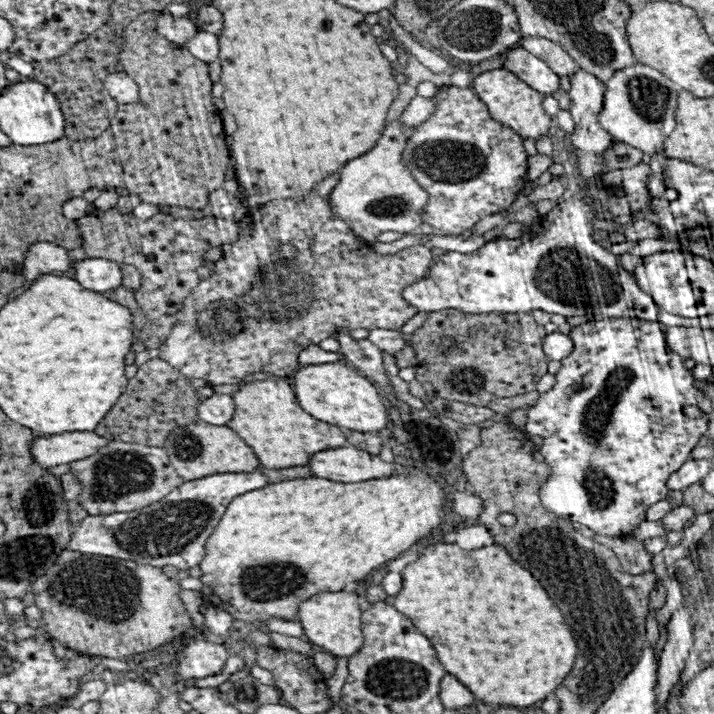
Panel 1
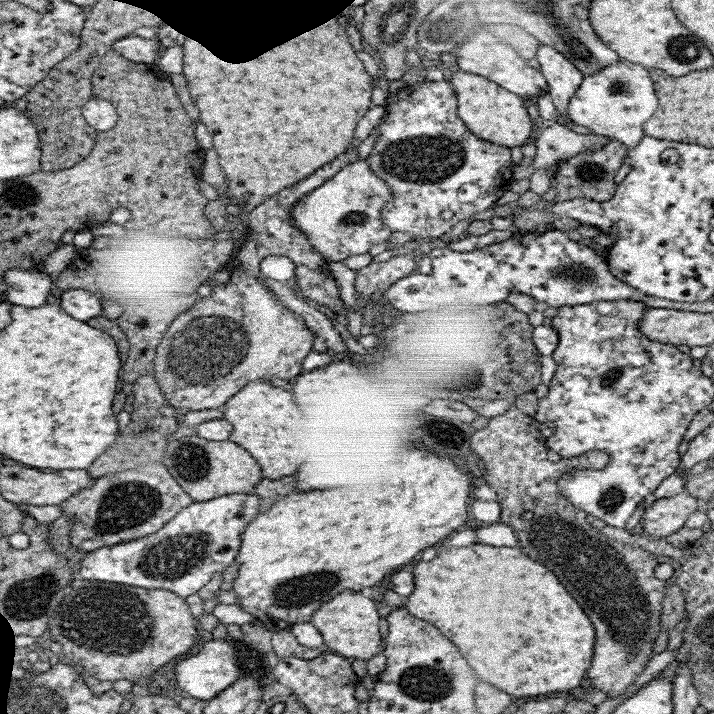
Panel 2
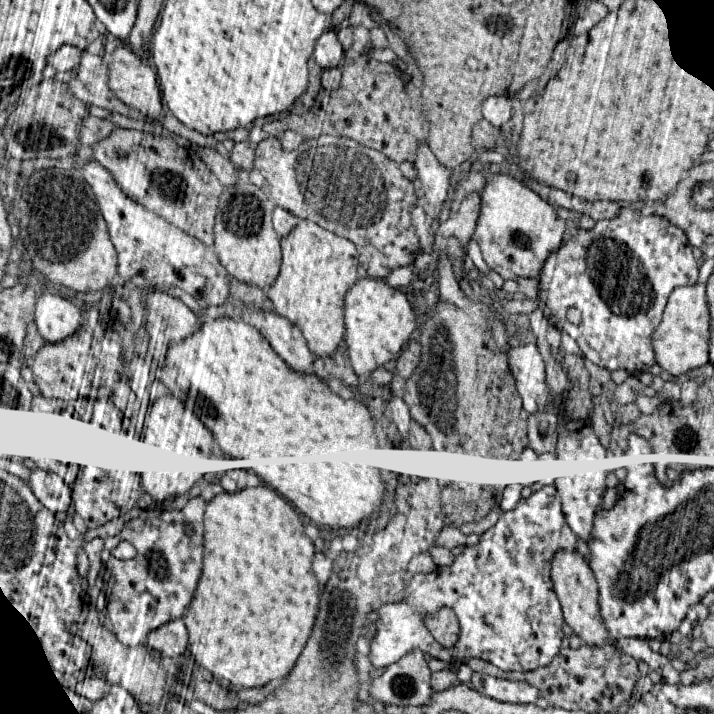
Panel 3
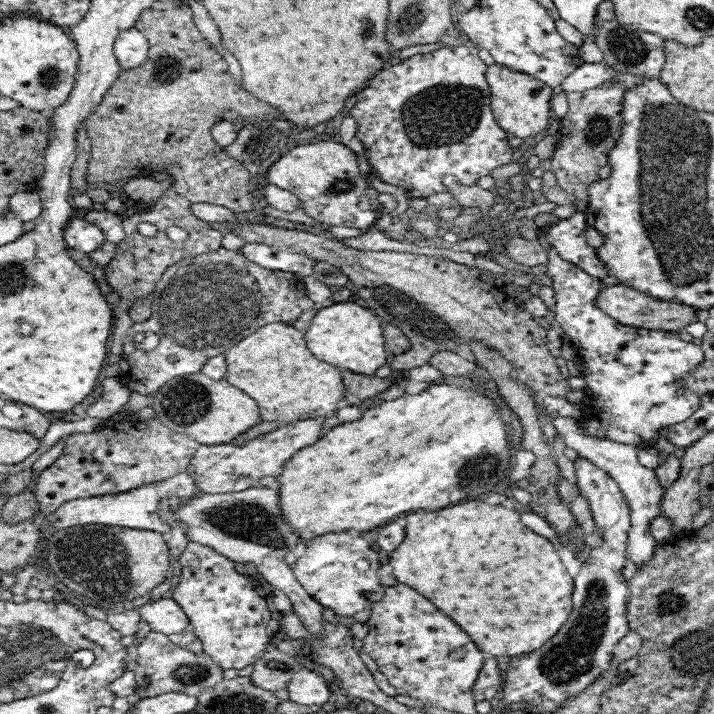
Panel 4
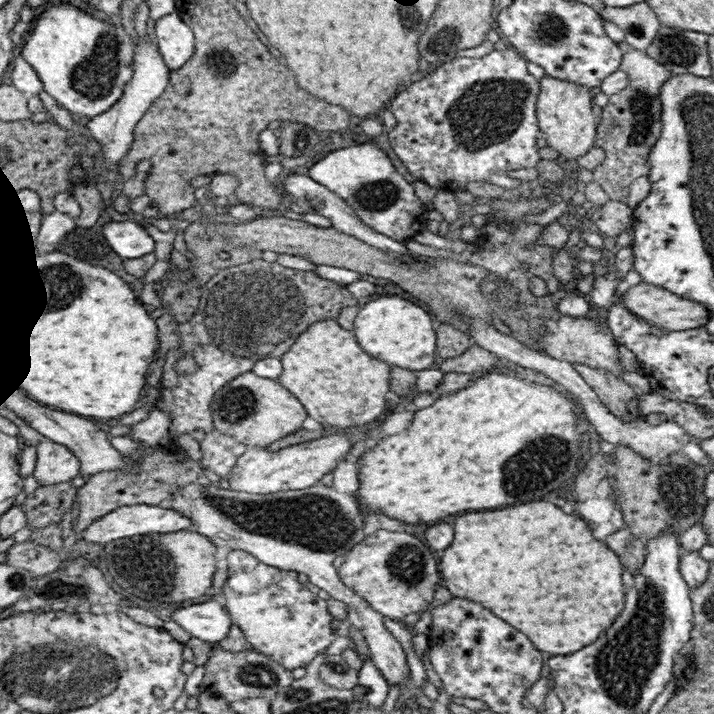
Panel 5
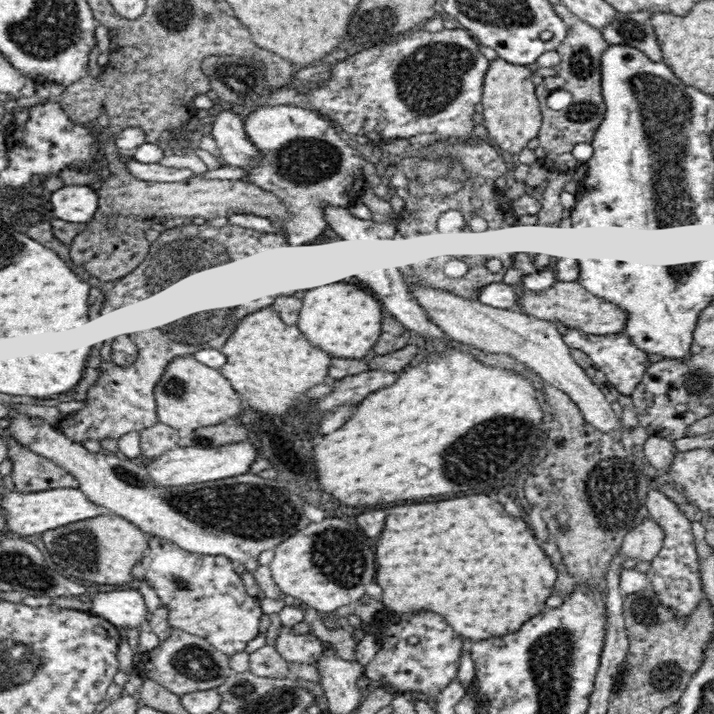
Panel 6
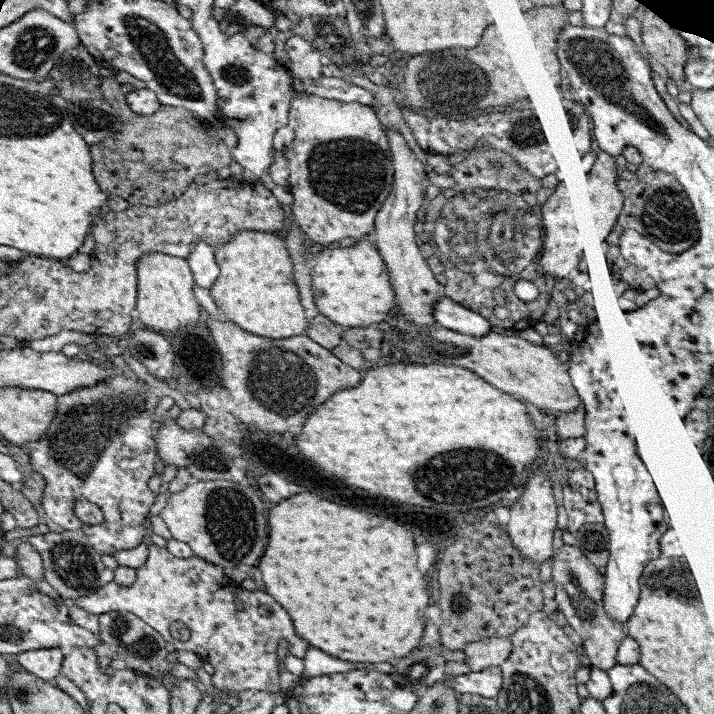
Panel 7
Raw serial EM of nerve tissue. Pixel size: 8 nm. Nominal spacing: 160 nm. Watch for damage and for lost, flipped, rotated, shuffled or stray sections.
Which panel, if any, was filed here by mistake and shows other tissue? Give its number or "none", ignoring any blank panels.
none

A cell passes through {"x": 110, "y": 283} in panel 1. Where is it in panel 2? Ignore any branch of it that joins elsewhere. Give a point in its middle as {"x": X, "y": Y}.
{"x": 81, "y": 306}

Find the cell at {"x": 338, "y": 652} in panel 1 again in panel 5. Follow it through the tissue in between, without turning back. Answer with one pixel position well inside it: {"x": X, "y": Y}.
{"x": 393, "y": 573}

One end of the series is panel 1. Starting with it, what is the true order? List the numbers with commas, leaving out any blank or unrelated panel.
1, 2, 3, 4, 5, 6, 7

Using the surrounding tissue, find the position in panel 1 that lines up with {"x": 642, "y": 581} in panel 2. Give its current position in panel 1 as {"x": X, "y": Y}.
{"x": 620, "y": 596}

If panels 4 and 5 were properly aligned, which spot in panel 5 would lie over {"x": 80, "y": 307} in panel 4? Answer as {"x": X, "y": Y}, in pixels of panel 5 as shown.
{"x": 133, "y": 316}

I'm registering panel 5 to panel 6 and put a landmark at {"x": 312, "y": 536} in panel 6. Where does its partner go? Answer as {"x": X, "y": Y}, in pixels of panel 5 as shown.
{"x": 373, "y": 542}

